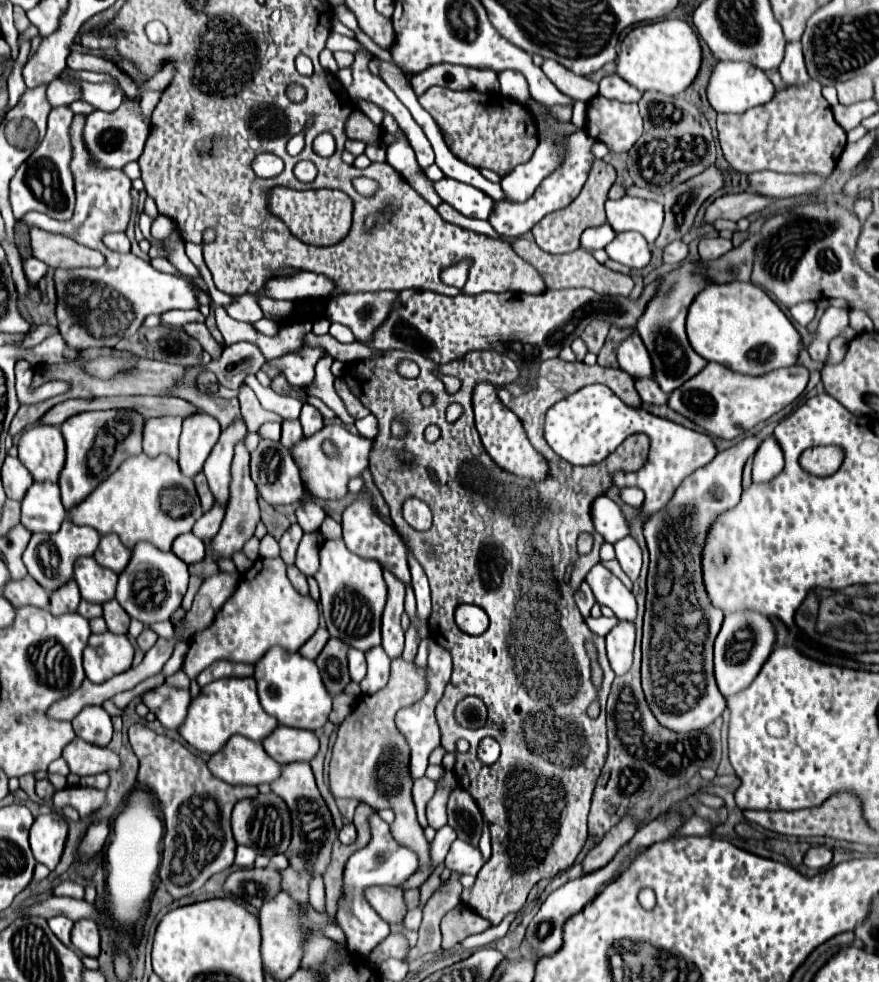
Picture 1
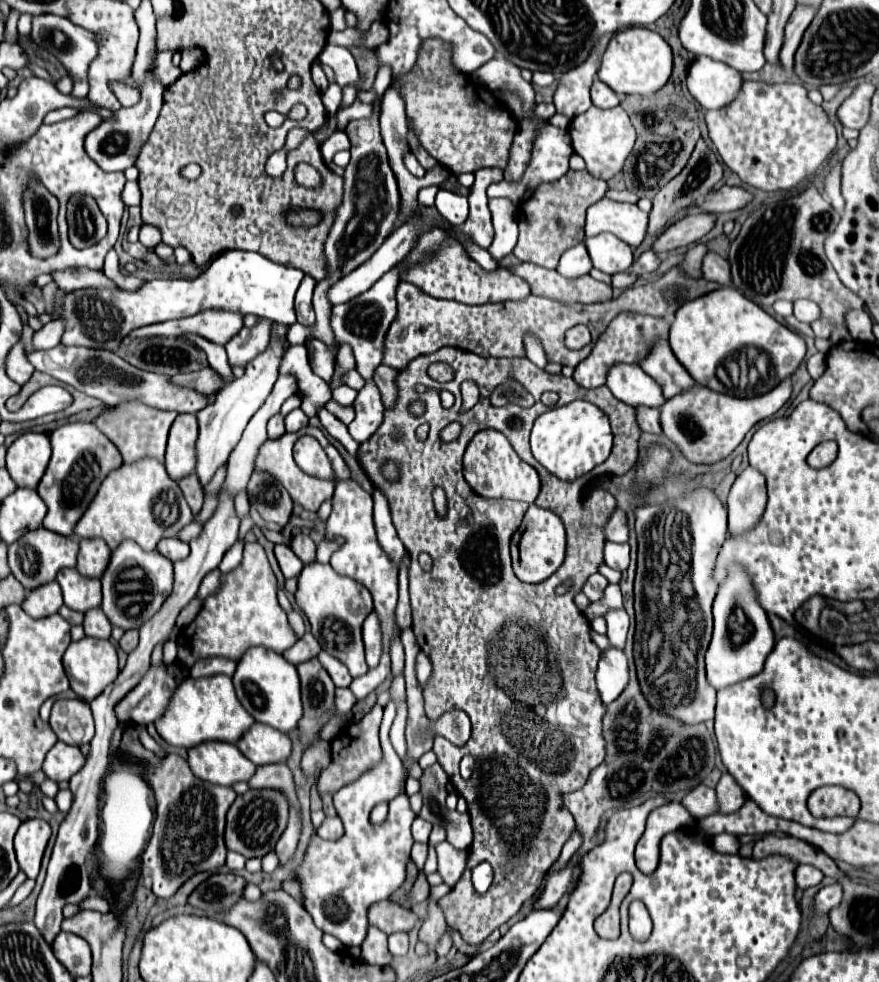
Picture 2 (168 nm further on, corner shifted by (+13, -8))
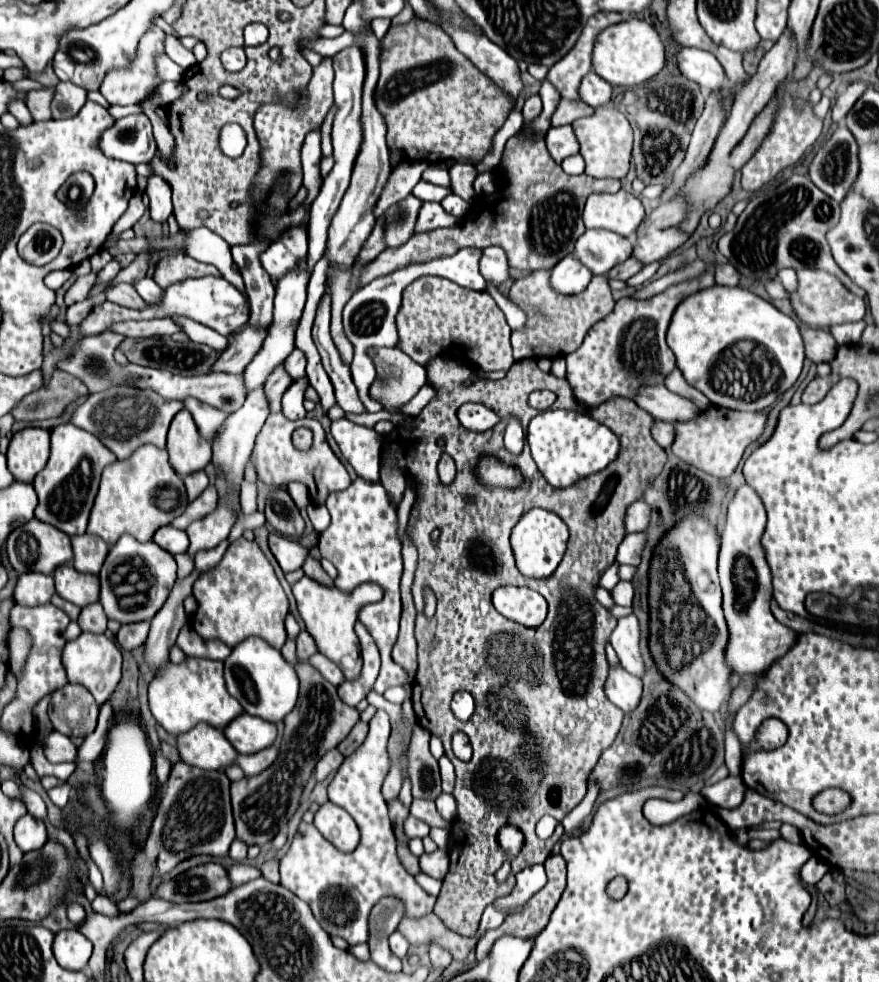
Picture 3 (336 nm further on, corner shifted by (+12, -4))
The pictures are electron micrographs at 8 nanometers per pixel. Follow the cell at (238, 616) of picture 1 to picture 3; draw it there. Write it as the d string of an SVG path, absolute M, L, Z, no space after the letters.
M246 538L234 540L224 558L196 580L194 596L198 600L198 610L190 624L204 640L218 638L226 646L234 648L248 636L260 636L276 650L284 646L288 598L274 574L272 564L266 560L256 542L248 542Z

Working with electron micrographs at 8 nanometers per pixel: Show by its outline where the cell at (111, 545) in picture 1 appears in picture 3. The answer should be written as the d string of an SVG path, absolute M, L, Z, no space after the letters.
M90 534L72 536L72 548L74 548L74 568L78 572L92 574L100 572L100 566L104 564L104 558L108 554L108 544L104 544L102 538Z

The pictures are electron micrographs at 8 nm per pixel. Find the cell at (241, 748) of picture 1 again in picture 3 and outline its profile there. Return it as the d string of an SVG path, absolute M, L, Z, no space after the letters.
M200 722L200 726L194 726L194 730L178 734L176 746L182 762L202 770L226 768L238 756L232 744L226 742L224 732L204 722Z

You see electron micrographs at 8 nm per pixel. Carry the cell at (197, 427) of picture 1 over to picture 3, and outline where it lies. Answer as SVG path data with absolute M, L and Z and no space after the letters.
M186 408L180 410L170 424L168 454L172 468L176 468L180 476L204 470L212 460L212 442L198 432L192 414Z

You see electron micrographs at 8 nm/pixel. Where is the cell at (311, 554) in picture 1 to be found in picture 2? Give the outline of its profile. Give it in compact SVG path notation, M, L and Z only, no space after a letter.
M277 544L275 546L275 556L277 556L277 562L279 562L285 578L295 578L303 570L303 562L299 560L299 556L289 546Z

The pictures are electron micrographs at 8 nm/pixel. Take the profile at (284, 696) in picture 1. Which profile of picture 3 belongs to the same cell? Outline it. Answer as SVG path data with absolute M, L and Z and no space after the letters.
M250 636L232 648L232 654L224 660L224 678L232 698L240 702L244 712L264 718L268 722L282 722L292 712L298 700L298 676L294 668L282 658L280 650L272 648L266 640Z

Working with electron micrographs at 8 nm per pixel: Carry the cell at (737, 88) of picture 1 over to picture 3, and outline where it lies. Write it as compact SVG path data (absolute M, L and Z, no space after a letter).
M682 48L676 56L680 72L706 90L716 90L726 82L724 68L714 54L700 48Z

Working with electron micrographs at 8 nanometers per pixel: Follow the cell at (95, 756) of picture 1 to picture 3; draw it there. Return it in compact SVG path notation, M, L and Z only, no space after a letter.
M50 732L44 738L44 756L52 764L74 762L76 760L76 746L70 742L68 736L64 736L60 732Z

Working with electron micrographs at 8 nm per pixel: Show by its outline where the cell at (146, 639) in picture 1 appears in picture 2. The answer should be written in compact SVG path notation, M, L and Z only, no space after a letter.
M127 630L123 634L123 638L119 640L119 646L129 654L129 652L133 652L137 648L137 642L139 642L139 632L137 630Z

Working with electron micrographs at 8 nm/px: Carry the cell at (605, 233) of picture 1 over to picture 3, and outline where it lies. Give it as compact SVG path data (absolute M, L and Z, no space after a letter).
M568 254L552 268L550 286L554 292L562 296L574 296L580 294L590 284L590 278L592 272L584 270L584 266L580 266L580 262L576 262L572 254Z

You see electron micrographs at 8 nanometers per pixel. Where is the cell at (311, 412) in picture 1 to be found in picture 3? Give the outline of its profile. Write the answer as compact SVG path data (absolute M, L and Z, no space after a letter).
M298 378L290 384L290 388L282 396L282 412L290 420L298 420L306 416L306 410L302 406L304 402L304 392L308 388L308 378Z

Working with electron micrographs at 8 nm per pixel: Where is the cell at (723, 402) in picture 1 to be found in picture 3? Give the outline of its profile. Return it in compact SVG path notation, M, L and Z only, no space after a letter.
M710 406L698 420L674 424L676 440L672 444L672 454L710 476L728 478L742 460L744 450L762 436L764 422L766 416L762 412L736 412Z

